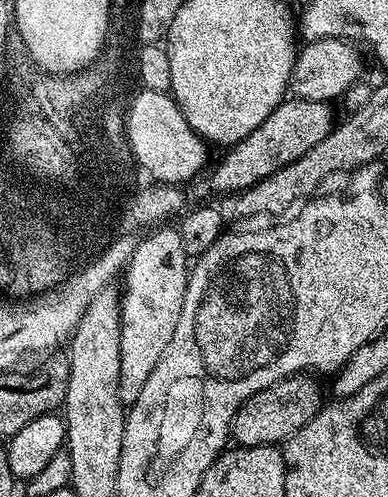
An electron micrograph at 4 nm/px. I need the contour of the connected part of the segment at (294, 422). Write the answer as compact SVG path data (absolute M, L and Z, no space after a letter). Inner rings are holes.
M307 373L297 374L275 382L270 388L250 396L238 408L232 421L231 437L236 446L275 446L287 442L294 432L298 432L307 422L316 417L322 409L320 402L320 386L315 377Z

